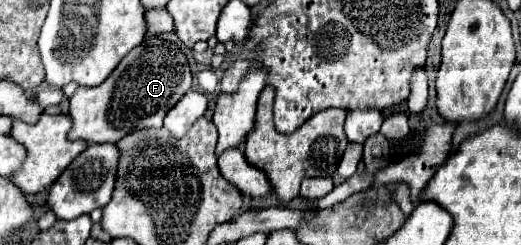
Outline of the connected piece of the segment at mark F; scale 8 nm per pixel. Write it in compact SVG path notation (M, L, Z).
M147 38L119 62L103 84L95 88L77 88L69 104L69 116L73 118L69 138L103 144L119 142L123 136L141 128L161 128L165 114L189 90L191 70L181 48L163 38Z

